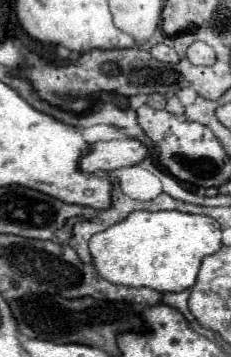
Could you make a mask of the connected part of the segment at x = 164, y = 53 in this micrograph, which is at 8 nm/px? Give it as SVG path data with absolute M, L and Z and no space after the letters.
M155 44L149 52L151 52L151 56L153 56L153 58L157 58L159 62L171 62L171 64L179 62L177 52L175 52L173 48L169 48L167 44Z

